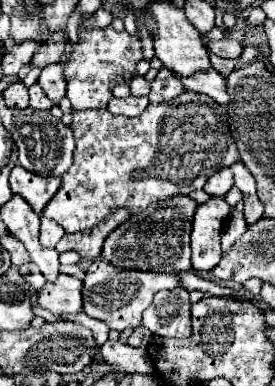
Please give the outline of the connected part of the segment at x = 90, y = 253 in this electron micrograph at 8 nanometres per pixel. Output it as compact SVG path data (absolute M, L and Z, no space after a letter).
M119 209L115 211L111 217L107 217L105 221L101 221L99 225L95 225L93 229L83 233L83 239L75 239L79 233L73 233L73 239L61 239L57 243L57 251L77 251L81 255L81 259L93 261L97 257L101 257L101 249L103 249L103 241L107 239L107 235L111 231L115 231L123 221L129 219L129 211L127 209Z

